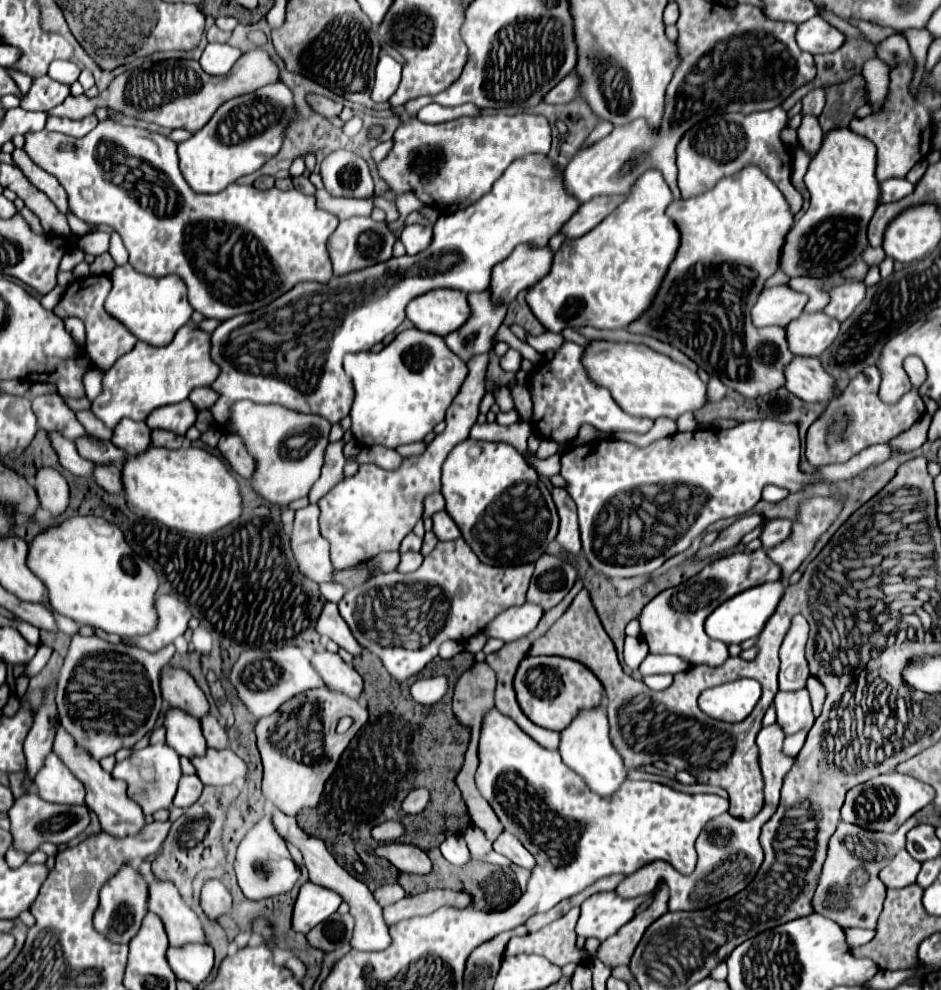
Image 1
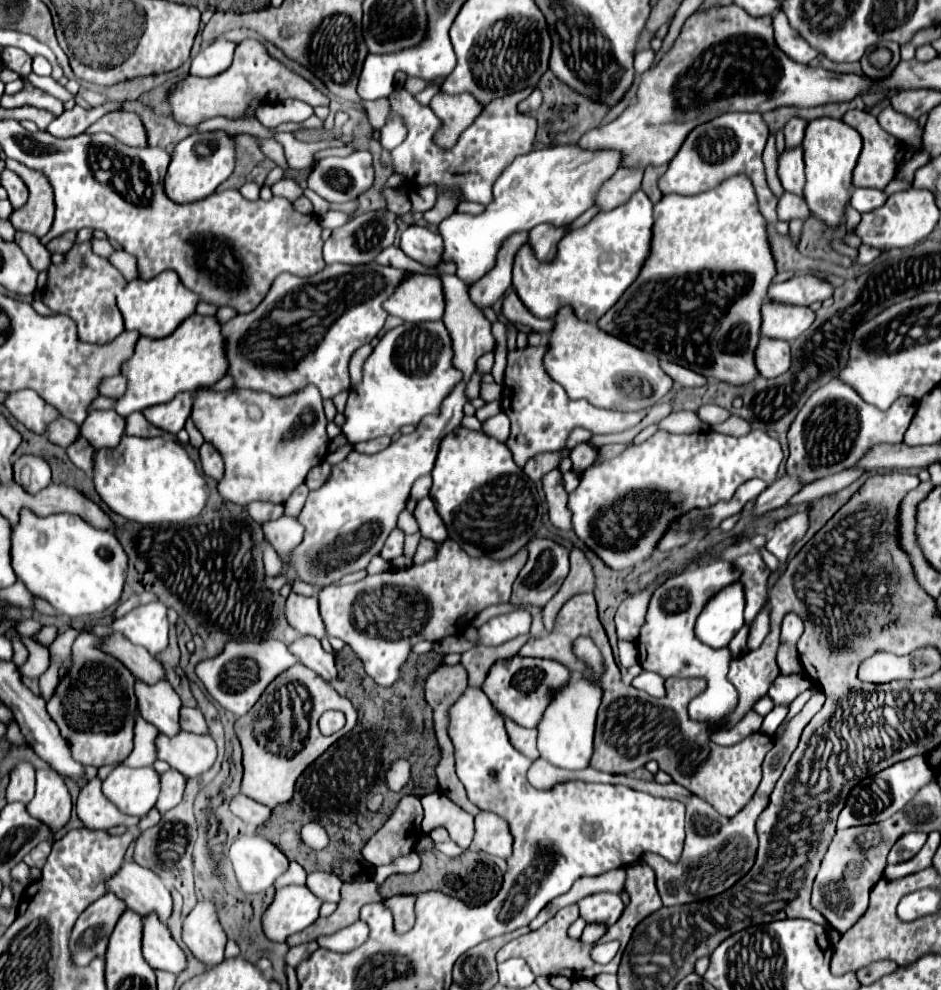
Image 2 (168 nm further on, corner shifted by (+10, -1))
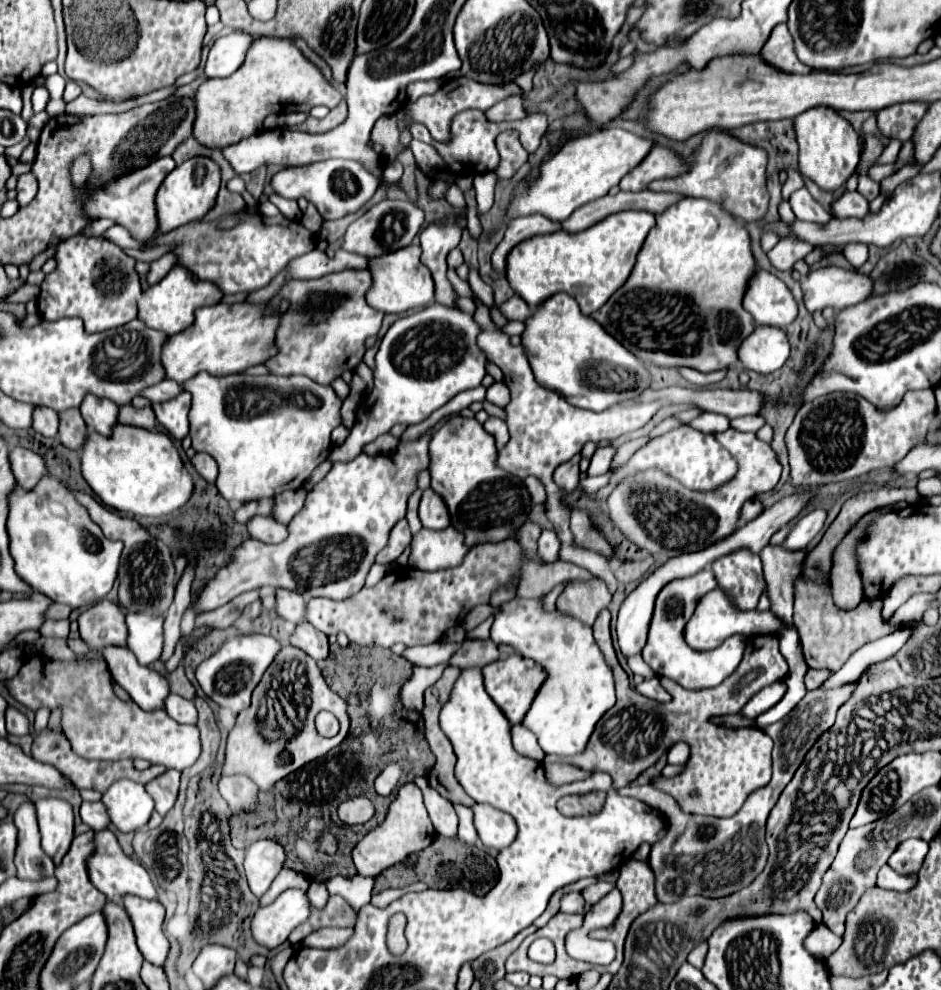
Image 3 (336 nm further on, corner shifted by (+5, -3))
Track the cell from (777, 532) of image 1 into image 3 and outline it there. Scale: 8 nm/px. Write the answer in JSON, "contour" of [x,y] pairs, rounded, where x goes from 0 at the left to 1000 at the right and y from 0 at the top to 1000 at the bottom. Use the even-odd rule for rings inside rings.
{"contour":[[[865,514],[863,518],[854,520],[840,536],[837,544],[833,546],[833,553],[840,557],[850,557],[859,553],[859,548],[876,534],[878,526],[878,516],[876,514]]]}

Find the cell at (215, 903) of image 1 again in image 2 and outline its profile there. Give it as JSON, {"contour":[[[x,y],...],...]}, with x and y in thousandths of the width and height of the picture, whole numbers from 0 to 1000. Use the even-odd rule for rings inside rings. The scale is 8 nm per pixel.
{"contour":[[[211,910],[199,924],[194,951],[203,959],[203,963],[218,975],[231,975],[237,971],[241,946],[233,934],[226,910]]]}

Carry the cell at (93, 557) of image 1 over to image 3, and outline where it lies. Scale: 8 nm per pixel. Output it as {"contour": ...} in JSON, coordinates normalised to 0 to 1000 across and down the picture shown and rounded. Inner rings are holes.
{"contour":[[[47,480],[36,494],[19,498],[17,494],[9,500],[9,540],[11,561],[15,565],[17,579],[40,599],[51,601],[60,609],[74,611],[77,615],[91,615],[102,607],[111,605],[121,593],[125,581],[125,569],[130,559],[130,546],[117,546],[108,534],[96,524],[91,512],[81,506],[79,496],[55,480]]]}

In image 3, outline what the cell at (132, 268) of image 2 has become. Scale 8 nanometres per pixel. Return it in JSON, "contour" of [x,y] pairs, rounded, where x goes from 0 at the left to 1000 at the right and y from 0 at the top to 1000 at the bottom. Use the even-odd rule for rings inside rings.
{"contour":[[[176,256],[174,260],[170,260],[168,264],[164,264],[164,266],[159,266],[159,274],[157,274],[157,286],[159,288],[164,288],[164,286],[168,286],[181,272],[183,272],[183,268],[187,268],[189,266],[189,258],[187,256]]]}

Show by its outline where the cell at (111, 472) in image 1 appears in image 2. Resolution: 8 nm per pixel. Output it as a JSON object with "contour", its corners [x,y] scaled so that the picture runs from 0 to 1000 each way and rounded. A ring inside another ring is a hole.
{"contour":[[[86,441],[86,445],[82,445],[82,449],[78,449],[78,452],[73,452],[71,454],[71,460],[73,460],[73,464],[86,474],[86,476],[90,476],[95,482],[97,482],[97,478],[99,478],[99,468],[101,468],[101,456],[99,456],[99,452],[95,452],[95,447]]]}

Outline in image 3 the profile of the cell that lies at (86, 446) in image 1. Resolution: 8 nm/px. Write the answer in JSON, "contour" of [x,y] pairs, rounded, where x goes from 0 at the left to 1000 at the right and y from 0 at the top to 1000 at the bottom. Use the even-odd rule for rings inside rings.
{"contour":[[[38,411],[34,419],[34,433],[40,435],[47,441],[60,441],[62,439],[62,419],[57,413]]]}

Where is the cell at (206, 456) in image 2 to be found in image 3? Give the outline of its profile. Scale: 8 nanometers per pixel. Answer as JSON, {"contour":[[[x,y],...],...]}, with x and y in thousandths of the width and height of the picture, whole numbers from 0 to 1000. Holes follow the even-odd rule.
{"contour":[[[208,458],[208,460],[202,464],[202,468],[204,468],[206,474],[213,478],[215,484],[219,484],[219,486],[223,486],[223,488],[230,486],[230,482],[232,482],[232,472],[230,472],[230,466],[227,466],[223,460],[219,460],[219,458]]]}

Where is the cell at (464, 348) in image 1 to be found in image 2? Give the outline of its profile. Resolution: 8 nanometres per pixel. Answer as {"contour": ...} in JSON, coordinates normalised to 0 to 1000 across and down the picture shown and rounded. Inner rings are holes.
{"contour":[[[558,233],[545,237],[545,241],[541,241],[541,245],[537,245],[537,249],[532,252],[532,258],[528,258],[528,270],[524,270],[524,274],[520,274],[520,278],[513,278],[507,286],[498,288],[498,300],[509,314],[524,310],[543,290],[545,264],[549,254],[558,247],[558,237]]]}

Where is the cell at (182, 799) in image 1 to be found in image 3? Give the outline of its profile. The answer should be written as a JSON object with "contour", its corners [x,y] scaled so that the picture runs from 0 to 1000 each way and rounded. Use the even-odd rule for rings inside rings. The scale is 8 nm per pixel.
{"contour":[[[179,777],[174,783],[166,785],[155,793],[157,803],[164,807],[164,817],[174,825],[189,803],[189,791],[191,791],[191,781],[187,777]]]}

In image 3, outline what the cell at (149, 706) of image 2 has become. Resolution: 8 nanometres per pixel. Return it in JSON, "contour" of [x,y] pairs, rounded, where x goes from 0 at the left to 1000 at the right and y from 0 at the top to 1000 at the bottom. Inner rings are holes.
{"contour":[[[115,652],[108,656],[108,662],[121,688],[140,704],[142,710],[153,718],[174,716],[174,704],[181,700],[181,694],[172,682],[147,672],[136,654]]]}

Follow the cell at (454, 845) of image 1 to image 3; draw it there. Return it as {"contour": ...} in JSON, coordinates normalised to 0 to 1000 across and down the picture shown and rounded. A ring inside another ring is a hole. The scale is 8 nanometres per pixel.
{"contour":[[[442,785],[440,791],[451,801],[451,813],[453,813],[453,819],[455,819],[459,831],[461,831],[463,841],[468,841],[472,845],[485,845],[487,825],[485,825],[482,813],[476,807],[472,807],[468,801],[463,801],[461,797],[457,797],[453,785]]]}

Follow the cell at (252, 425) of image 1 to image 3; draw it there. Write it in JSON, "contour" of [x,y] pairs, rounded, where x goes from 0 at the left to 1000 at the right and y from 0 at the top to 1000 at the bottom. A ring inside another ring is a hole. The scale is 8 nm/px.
{"contour":[[[210,377],[196,387],[187,387],[183,383],[174,383],[168,389],[155,391],[151,395],[159,405],[179,405],[189,397],[202,395],[204,408],[201,415],[201,439],[204,441],[206,456],[221,458],[232,468],[230,492],[240,502],[240,506],[264,508],[281,502],[291,502],[304,494],[317,494],[325,486],[325,482],[349,462],[353,454],[351,437],[355,431],[363,427],[361,411],[363,403],[351,389],[340,389],[323,379],[223,379]]]}

